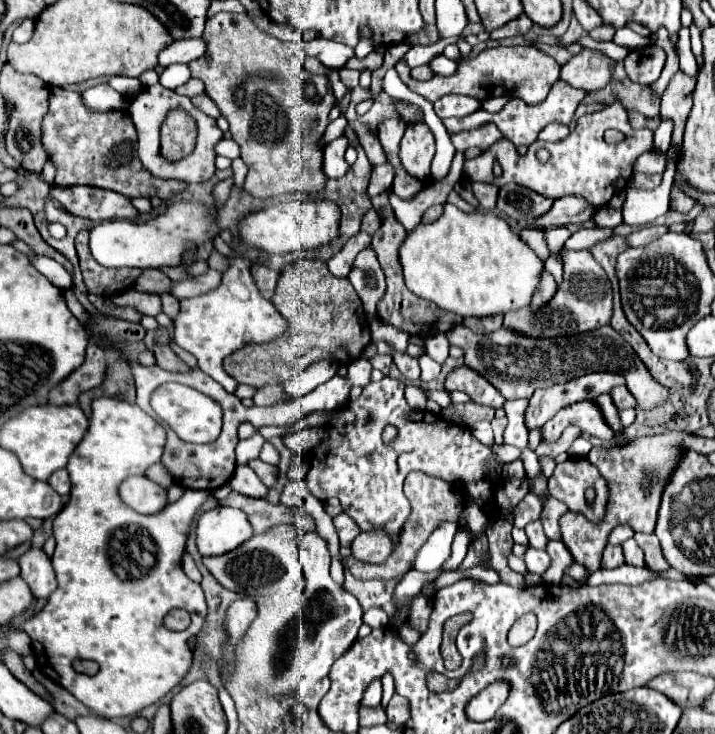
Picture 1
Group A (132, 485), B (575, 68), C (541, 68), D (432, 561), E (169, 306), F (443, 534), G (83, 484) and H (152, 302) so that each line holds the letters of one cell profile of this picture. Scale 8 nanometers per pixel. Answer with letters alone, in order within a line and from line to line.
A
B
C
D F
E
G
H

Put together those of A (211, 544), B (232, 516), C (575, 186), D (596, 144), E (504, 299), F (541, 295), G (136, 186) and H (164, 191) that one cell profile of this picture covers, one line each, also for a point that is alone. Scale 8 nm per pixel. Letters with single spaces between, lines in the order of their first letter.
A B
C D
E
F
G H

